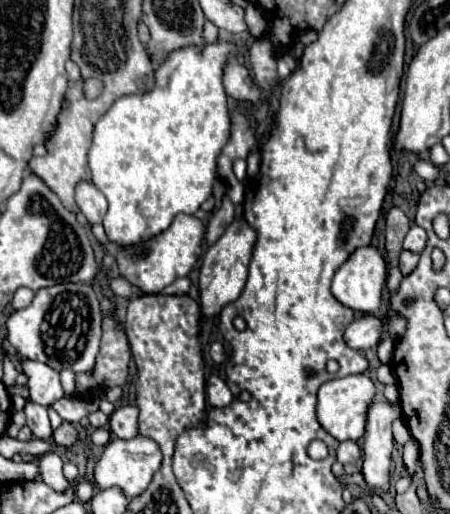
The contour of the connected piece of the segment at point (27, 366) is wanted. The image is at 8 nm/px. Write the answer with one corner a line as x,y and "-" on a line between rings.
23,361
21,369
29,375
31,401
49,407
65,395
61,381
59,381
59,373
55,369
51,369
49,365
39,363
39,361

